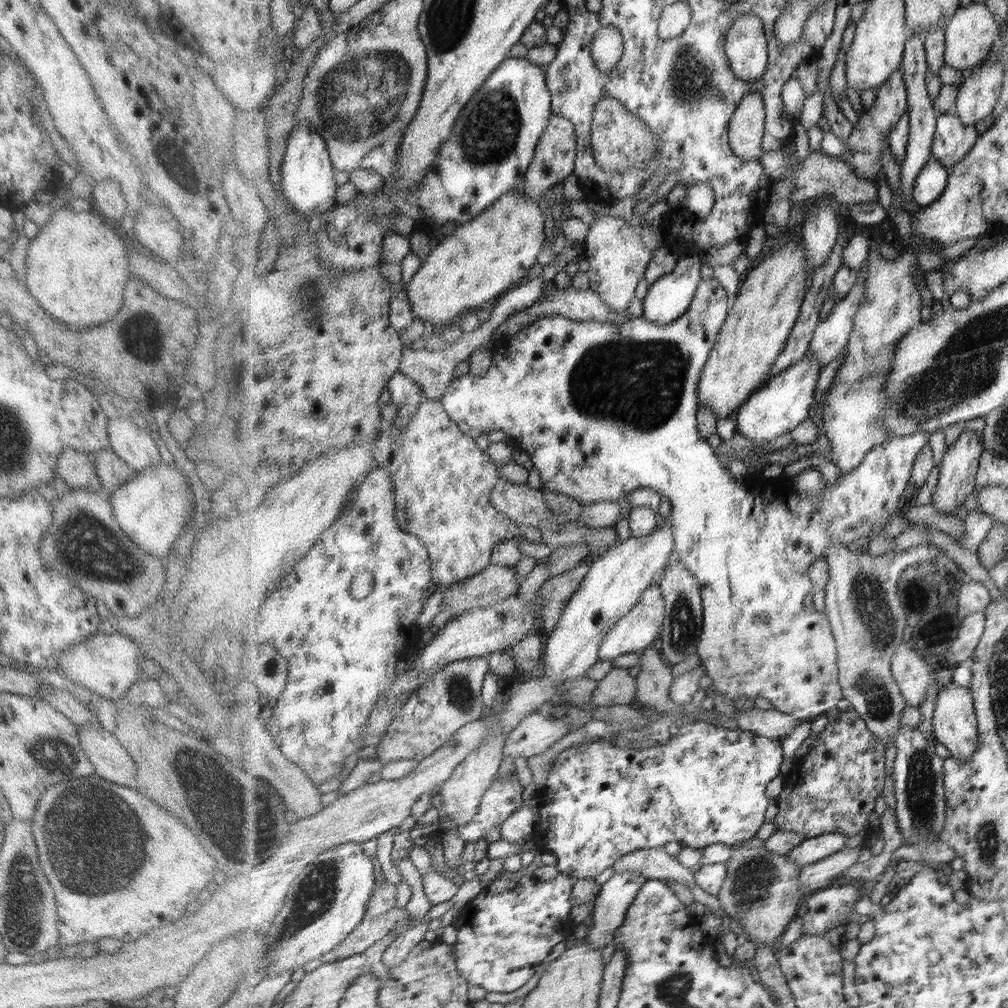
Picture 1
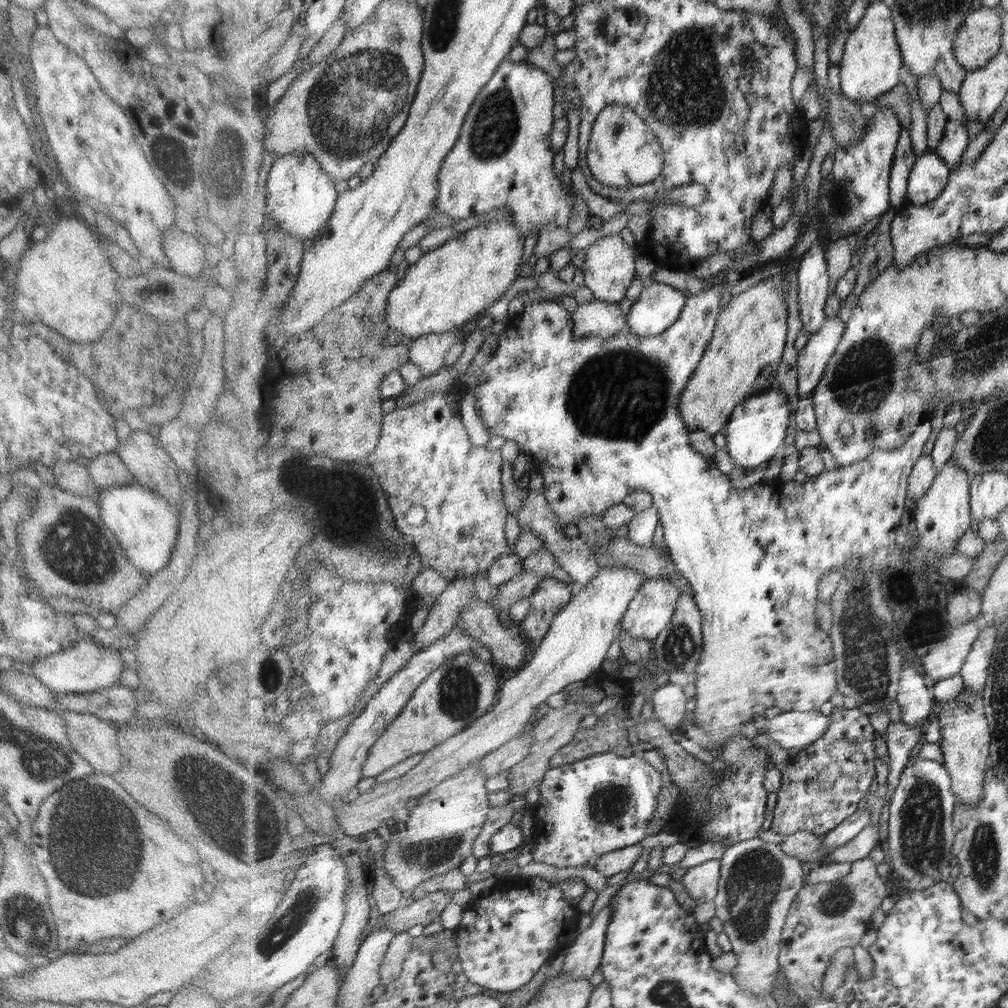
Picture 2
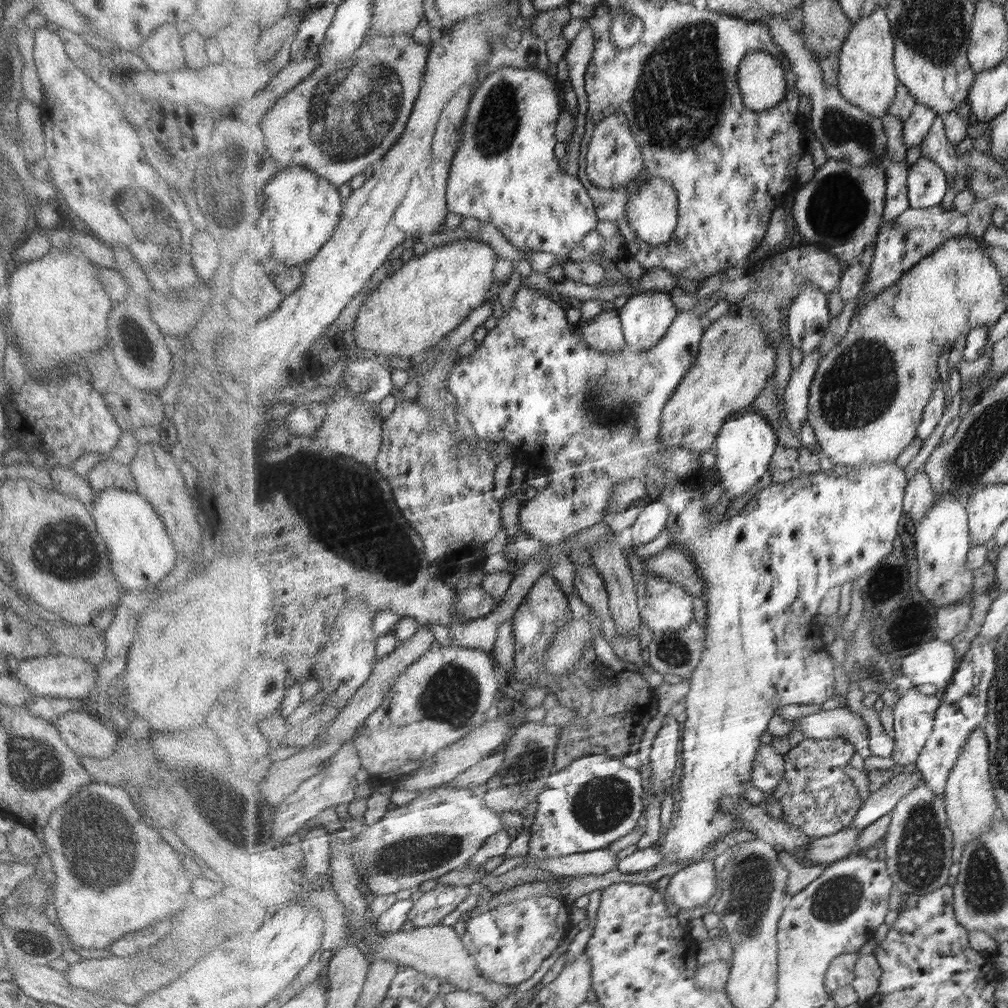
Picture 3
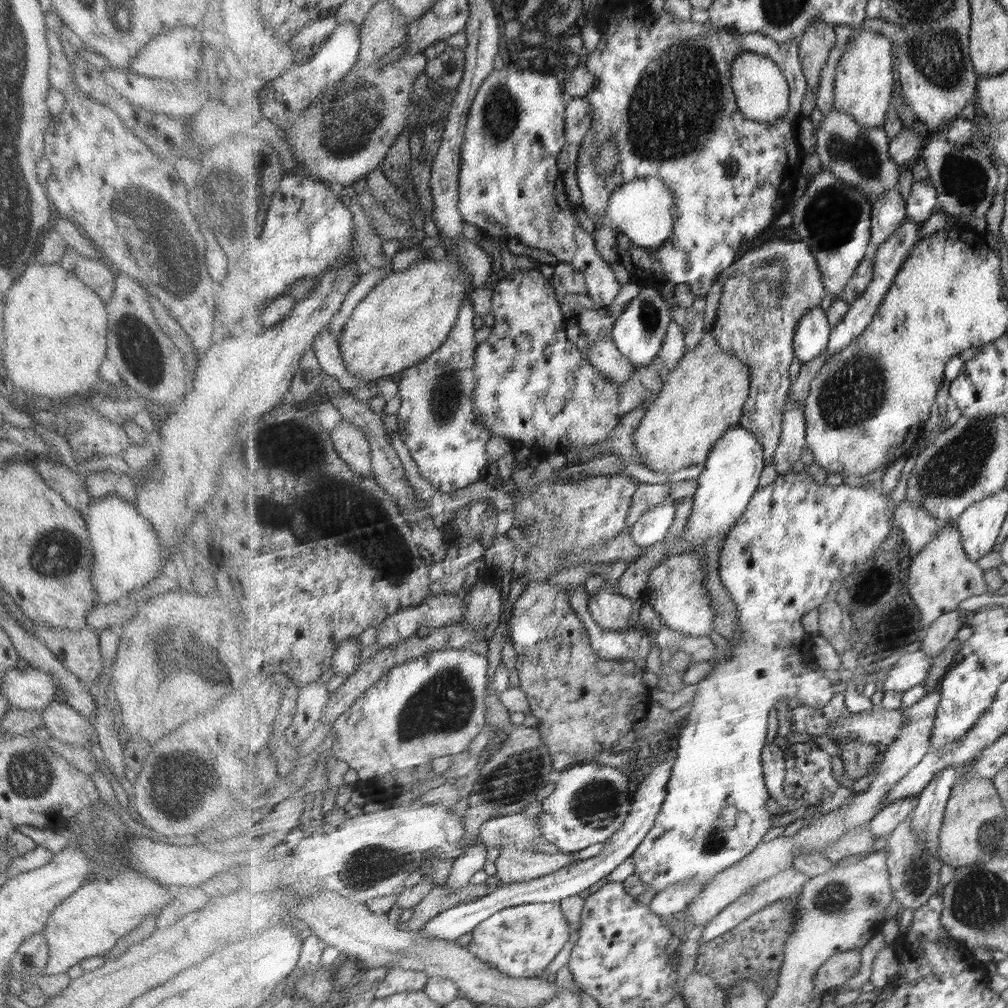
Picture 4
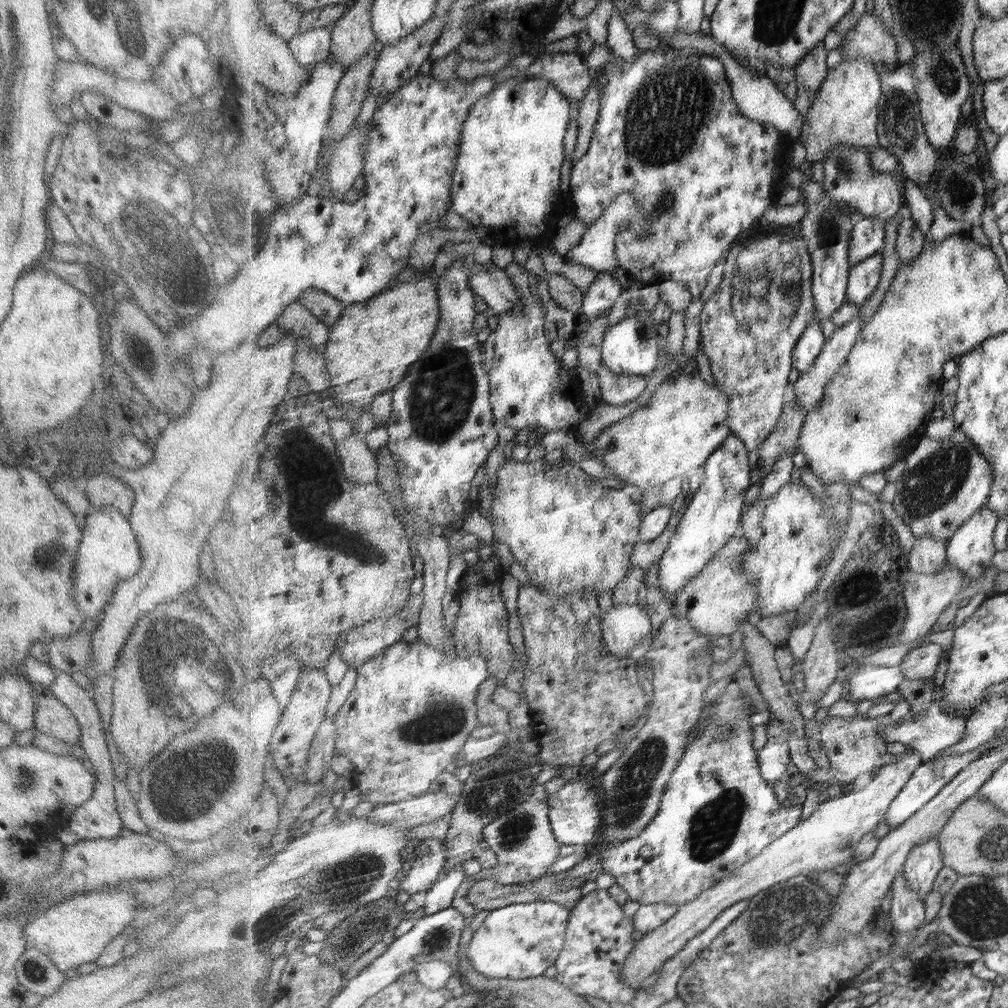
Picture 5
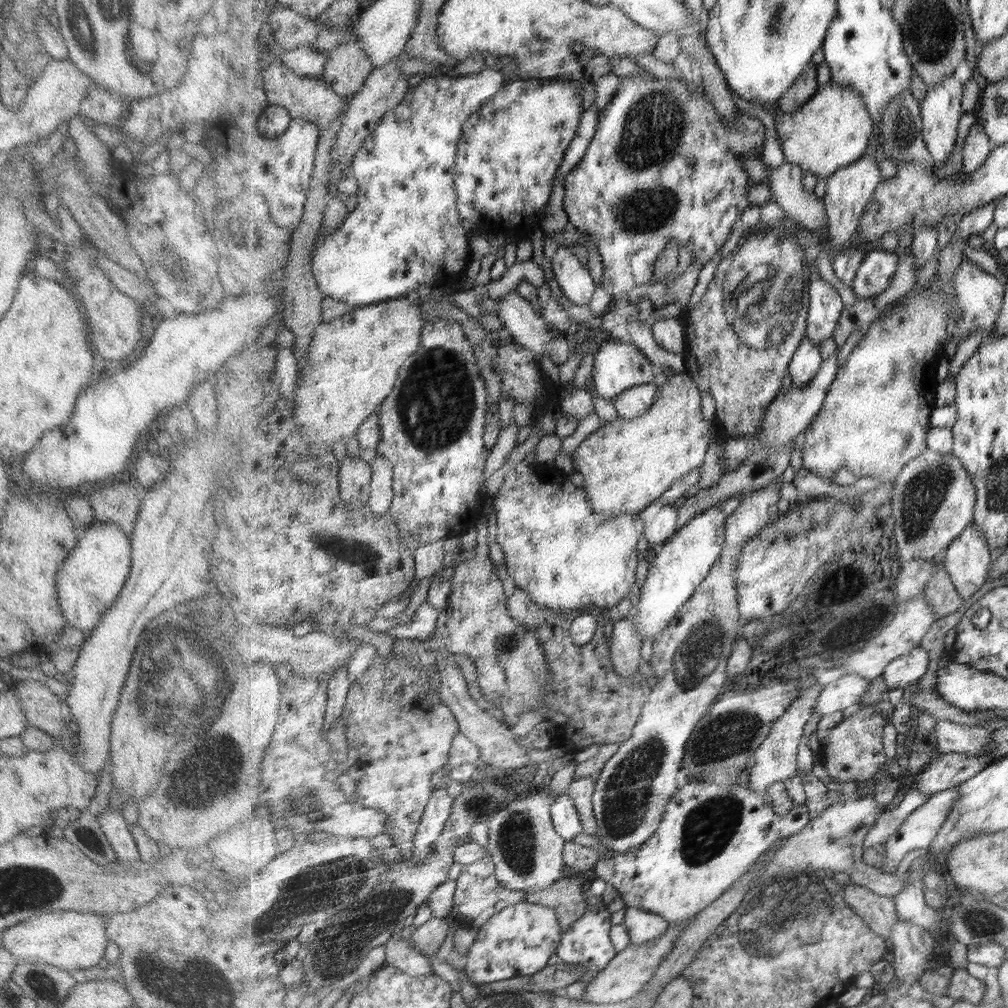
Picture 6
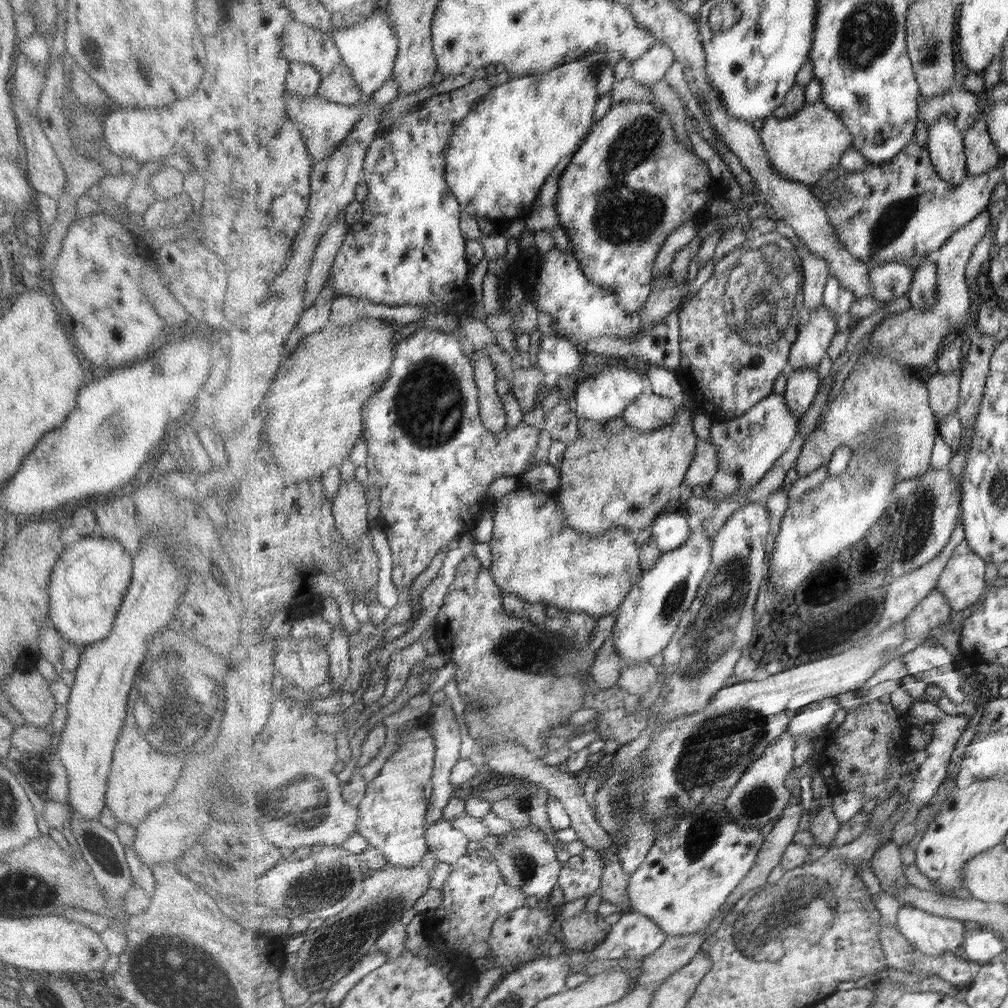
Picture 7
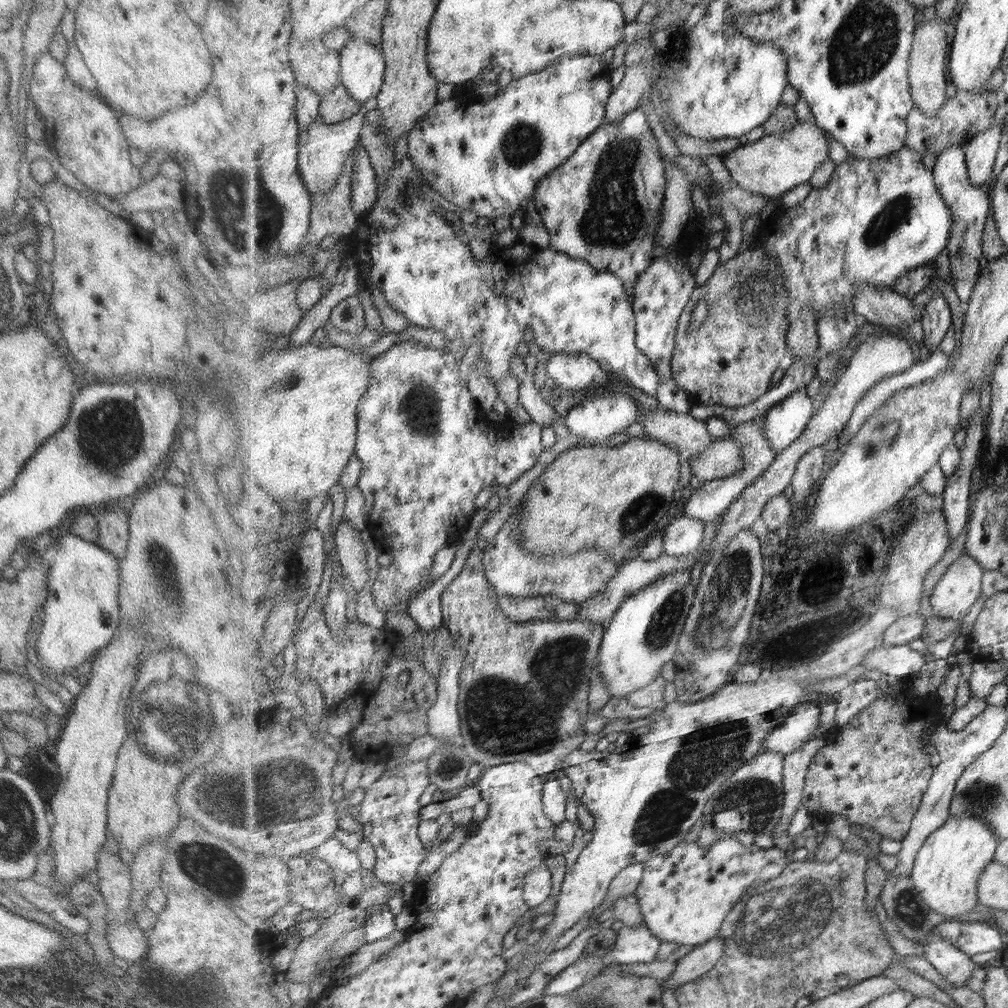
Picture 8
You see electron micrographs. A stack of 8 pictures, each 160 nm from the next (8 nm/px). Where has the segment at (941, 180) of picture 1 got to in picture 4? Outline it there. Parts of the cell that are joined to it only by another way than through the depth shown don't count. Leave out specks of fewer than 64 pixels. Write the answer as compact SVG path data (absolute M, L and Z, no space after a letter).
M930 177L923 181L913 182L910 192L906 200L908 218L924 223L929 218L938 215L941 204L936 186Z

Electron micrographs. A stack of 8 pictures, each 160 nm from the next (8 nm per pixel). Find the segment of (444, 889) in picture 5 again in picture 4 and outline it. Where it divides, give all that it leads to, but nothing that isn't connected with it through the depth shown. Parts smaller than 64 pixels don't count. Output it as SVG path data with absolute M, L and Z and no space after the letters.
M479 842L478 845L470 847L453 862L443 886L449 887L453 891L467 886L471 882L473 874L483 870L485 862L487 862L487 848L485 848L485 844Z

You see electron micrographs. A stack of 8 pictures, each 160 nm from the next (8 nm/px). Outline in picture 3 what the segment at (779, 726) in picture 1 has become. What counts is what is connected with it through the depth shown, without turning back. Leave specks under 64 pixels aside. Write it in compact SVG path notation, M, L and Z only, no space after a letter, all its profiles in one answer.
M847 707L821 710L796 719L794 730L802 732L805 738L848 738L861 757L868 759L875 756L871 753L868 722L862 718L861 713L851 712Z

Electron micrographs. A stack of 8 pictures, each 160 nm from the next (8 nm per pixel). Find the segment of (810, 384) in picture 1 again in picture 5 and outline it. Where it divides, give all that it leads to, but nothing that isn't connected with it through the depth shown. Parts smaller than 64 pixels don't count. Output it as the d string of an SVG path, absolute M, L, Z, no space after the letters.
M731 433L722 443L722 446L710 456L710 459L699 472L700 485L693 488L693 497L688 509L682 516L682 522L679 523L677 530L670 538L670 545L658 563L658 588L662 591L663 600L665 600L665 596L669 597L670 594L674 594L674 592L689 584L735 536L739 524L742 523L741 516L743 516L745 492L749 490L751 482L749 453L750 449L746 447L743 440Z

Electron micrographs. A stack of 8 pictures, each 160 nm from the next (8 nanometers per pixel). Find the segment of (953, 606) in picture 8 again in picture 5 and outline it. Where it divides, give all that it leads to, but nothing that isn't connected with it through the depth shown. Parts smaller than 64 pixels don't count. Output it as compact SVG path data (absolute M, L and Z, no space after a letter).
M985 504L948 541L948 562L965 572L966 578L979 577L993 563L997 550L993 542L993 534L999 518L1000 516Z

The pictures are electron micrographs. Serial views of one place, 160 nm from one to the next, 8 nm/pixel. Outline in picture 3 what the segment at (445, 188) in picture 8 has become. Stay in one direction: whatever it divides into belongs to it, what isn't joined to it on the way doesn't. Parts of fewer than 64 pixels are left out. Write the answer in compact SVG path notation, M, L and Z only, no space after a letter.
M504 66L487 77L472 96L462 139L452 160L446 194L450 212L492 223L523 252L551 252L567 259L577 246L581 247L585 236L597 230L600 220L586 185L559 166L555 158L556 128L564 109L552 73Z

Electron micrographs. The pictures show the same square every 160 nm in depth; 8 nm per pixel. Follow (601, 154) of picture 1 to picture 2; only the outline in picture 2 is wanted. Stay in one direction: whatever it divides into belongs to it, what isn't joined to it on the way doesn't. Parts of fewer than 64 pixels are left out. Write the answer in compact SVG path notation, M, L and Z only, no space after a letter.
M625 105L604 108L593 125L588 143L588 166L592 175L606 188L641 187L653 182L663 170L665 153L661 139L648 124Z

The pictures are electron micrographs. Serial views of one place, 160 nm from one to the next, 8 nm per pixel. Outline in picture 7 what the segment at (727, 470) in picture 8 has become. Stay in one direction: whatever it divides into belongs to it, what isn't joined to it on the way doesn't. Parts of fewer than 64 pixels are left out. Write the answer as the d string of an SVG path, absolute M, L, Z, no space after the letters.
M709 438L698 440L695 458L691 461L686 479L684 482L692 486L705 488L710 485L717 474L719 466L718 448Z

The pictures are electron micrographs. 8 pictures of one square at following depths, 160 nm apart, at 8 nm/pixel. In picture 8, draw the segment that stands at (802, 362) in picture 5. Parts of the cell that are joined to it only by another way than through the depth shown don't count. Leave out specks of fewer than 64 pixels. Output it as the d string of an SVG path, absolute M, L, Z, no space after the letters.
M804 388L767 412L764 434L776 452L799 440L816 412L815 400Z

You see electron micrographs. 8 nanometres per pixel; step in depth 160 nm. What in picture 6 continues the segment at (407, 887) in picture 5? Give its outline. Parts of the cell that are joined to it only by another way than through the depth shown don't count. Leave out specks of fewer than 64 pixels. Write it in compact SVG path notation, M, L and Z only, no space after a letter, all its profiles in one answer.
M439 785L437 787L438 789L434 790L425 809L417 835L413 839L413 862L415 863L427 858L434 851L435 842L441 837L445 822L451 816L453 798L451 798L449 790L445 790L445 786Z

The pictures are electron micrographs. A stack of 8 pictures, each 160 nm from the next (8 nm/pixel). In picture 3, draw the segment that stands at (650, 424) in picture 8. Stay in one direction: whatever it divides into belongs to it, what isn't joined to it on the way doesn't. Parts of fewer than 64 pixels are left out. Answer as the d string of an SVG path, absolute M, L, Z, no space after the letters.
M613 309L599 313L590 322L579 322L585 341L601 353L621 353L627 348L620 312Z

